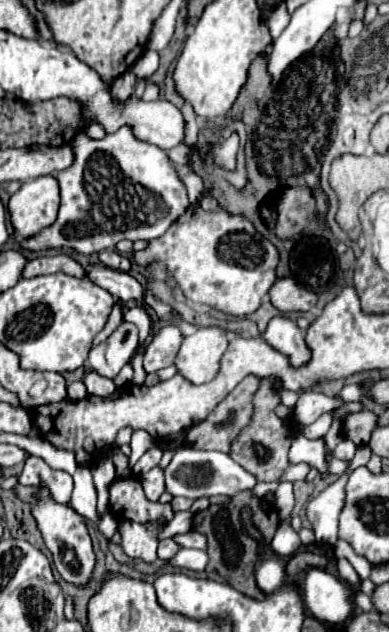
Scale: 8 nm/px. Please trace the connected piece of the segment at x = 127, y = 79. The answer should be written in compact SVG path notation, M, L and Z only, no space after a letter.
M128 70L112 82L112 96L116 100L126 100L134 92L134 88L136 88L136 76L132 74L132 70Z

